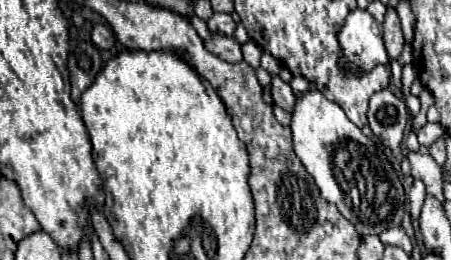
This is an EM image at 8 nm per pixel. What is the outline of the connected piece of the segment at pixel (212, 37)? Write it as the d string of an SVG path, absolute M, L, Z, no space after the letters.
M196 16L190 22L192 22L192 26L196 26L196 32L200 34L200 38L206 40L208 50L212 50L216 56L224 58L226 62L242 62L242 48L236 42L236 38L222 36L222 34L210 34L210 30L206 28L206 22Z

